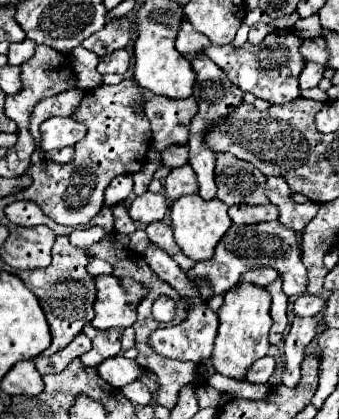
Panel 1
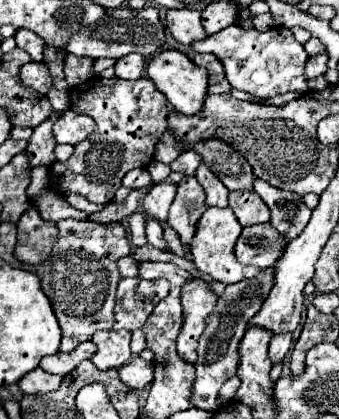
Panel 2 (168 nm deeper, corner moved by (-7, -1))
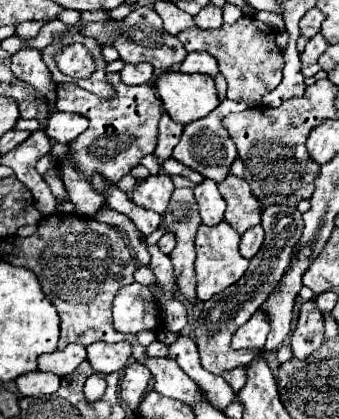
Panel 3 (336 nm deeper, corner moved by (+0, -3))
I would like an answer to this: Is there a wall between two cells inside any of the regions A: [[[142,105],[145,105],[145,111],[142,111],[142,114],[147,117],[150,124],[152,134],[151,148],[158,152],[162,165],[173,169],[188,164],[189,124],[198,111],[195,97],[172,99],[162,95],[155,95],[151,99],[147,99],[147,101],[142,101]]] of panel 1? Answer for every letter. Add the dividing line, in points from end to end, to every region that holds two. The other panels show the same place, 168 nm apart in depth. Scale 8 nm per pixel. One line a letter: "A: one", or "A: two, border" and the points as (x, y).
A: two, border (187, 144), (176, 143), (169, 145), (159, 155)

